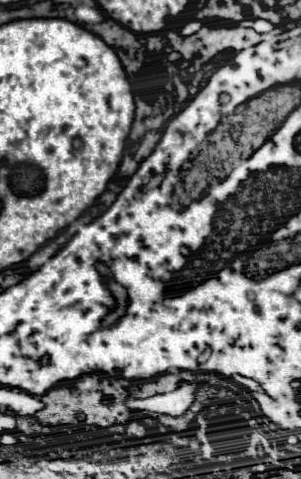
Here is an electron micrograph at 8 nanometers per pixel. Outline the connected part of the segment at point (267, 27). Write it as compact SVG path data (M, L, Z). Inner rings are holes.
M245 19L243 23L239 23L243 27L249 27L249 29L255 29L257 33L267 33L273 29L273 23L265 21L265 19Z

